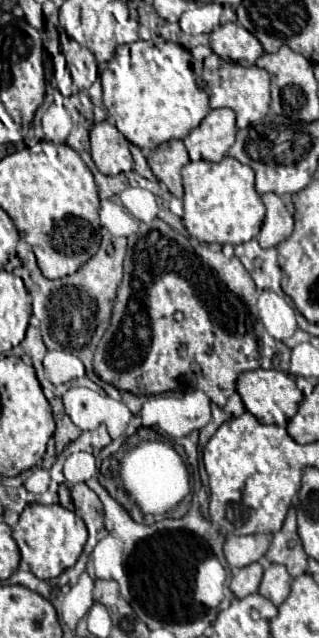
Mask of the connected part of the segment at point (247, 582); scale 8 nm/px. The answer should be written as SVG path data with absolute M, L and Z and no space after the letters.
M251 563L243 569L237 569L231 579L231 591L237 597L247 597L251 593L257 593L259 583L261 583L261 575L263 575L263 567L259 563Z

